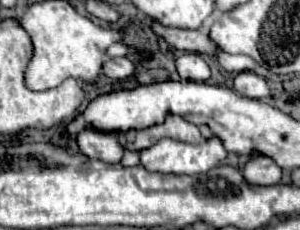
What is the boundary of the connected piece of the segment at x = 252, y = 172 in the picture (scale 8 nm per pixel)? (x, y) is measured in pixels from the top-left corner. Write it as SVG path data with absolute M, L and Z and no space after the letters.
M256 155L252 161L246 163L244 179L250 185L262 185L262 187L278 185L282 179L282 169L270 157Z

